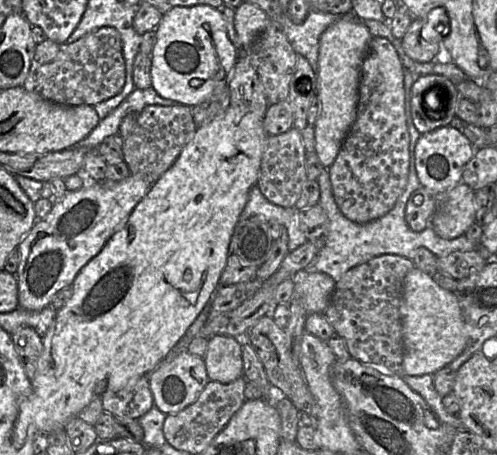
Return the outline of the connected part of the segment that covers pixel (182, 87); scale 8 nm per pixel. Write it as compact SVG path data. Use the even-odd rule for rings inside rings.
M193 5L193 6L175 6L163 15L163 18L156 29L156 43L152 51L152 67L151 67L151 82L153 89L163 98L173 100L180 104L194 107L206 100L211 96L225 92L227 88L230 91L230 82L234 71L235 64L239 57L239 50L233 45L229 39L227 32L227 23L222 12L213 8L210 5Z

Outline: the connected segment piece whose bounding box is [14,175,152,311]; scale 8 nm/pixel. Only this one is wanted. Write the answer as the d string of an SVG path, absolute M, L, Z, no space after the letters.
M129 175L120 182L105 180L76 191L66 189L64 196L54 201L52 209L44 218L36 220L17 247L20 261L14 275L18 283L18 308L28 311L42 310L50 305L58 291L71 287L80 270L102 250L115 233L125 226L131 212L151 186L144 179Z

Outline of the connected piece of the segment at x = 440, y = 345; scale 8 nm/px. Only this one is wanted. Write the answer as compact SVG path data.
M416 267L404 279L400 315L404 375L434 375L458 357L468 344L467 325L455 292L440 287L432 276Z

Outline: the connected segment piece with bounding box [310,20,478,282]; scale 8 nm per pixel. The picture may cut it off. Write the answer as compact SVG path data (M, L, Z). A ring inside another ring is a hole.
M362 21L368 27L373 37L386 38L393 44L404 66L405 113L407 127L410 134L410 168L406 188L394 207L384 216L368 223L356 223L345 217L335 202L328 169L325 168L319 176L319 204L327 214L329 220L329 228L323 235L324 246L311 263L310 268L314 268L316 271L328 274L336 282L338 282L342 276L351 268L383 254L394 254L413 260L417 250L420 247L427 248L438 258L449 255L455 251L471 251L478 248L464 235L454 239L444 239L438 236L432 227L427 227L421 232L414 232L409 228L405 220L405 209L411 194L422 187L415 167L415 148L422 134L415 128L411 115L411 89L413 83L419 76L438 74L445 76L454 85L456 85L463 80L469 79L468 76L453 62L442 63L437 61L437 58L435 58L431 62L420 63L411 59L404 51L402 40L393 36L390 27L390 21Z

